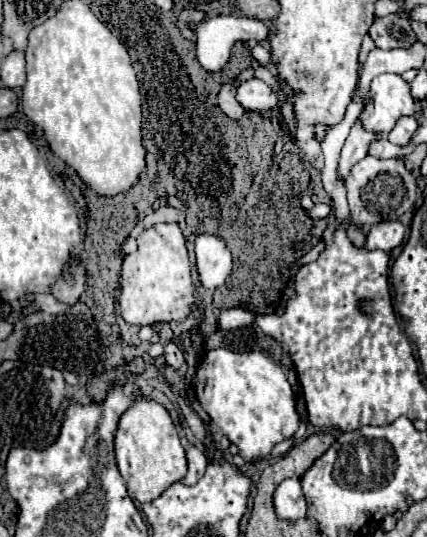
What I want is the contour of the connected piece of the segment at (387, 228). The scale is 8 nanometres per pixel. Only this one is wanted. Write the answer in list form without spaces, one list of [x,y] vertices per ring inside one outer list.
[[[387,221],[383,225],[373,225],[367,231],[367,245],[365,247],[369,251],[381,249],[381,251],[389,253],[403,243],[403,237],[405,237],[405,227],[399,221]]]

